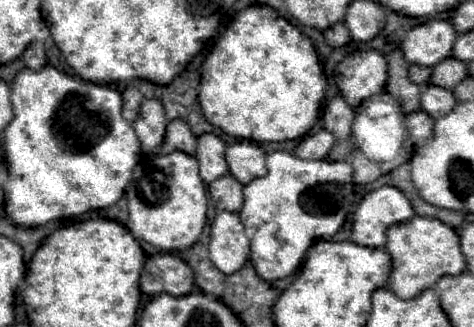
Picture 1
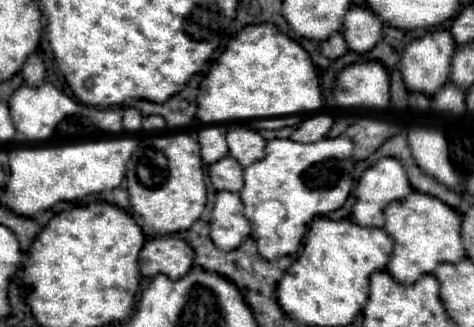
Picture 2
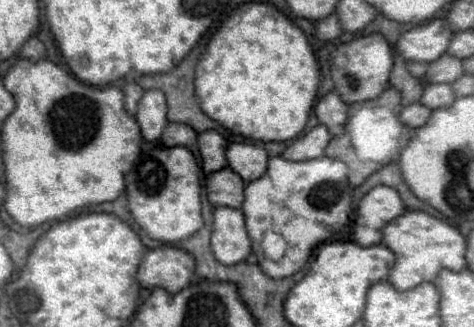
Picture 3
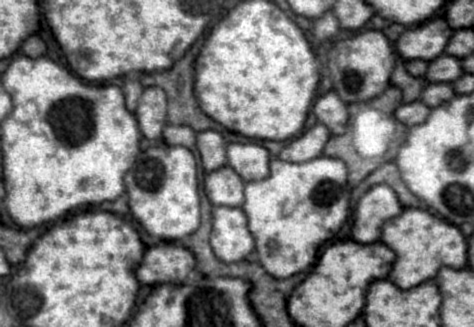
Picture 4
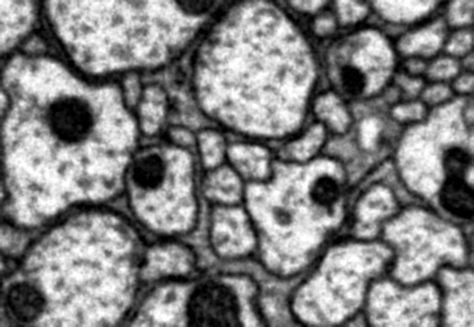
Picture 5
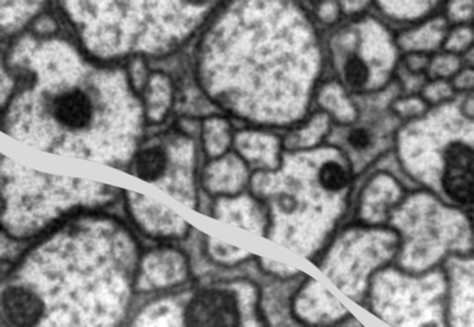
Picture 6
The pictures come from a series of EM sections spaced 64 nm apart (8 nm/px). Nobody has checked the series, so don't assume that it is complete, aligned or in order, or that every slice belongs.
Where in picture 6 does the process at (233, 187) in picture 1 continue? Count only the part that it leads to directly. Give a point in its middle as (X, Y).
(229, 175)

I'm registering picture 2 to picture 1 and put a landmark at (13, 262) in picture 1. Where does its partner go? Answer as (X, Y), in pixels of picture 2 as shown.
(13, 251)

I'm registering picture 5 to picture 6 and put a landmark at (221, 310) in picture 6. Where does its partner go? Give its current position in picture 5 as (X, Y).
(226, 300)

